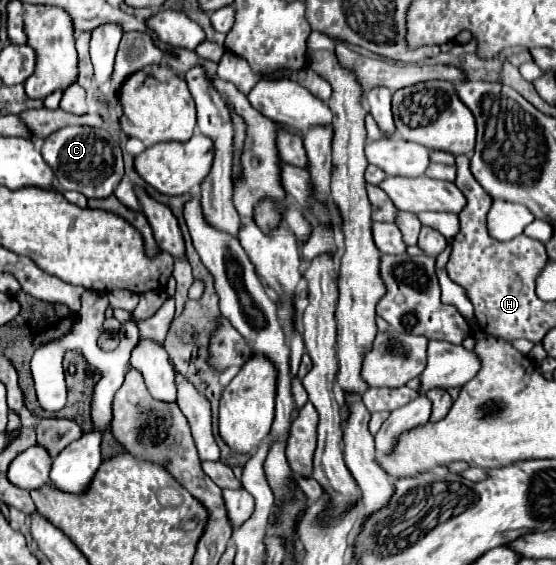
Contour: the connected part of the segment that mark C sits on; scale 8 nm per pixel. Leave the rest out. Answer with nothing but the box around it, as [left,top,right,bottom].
[41,127,123,197]

